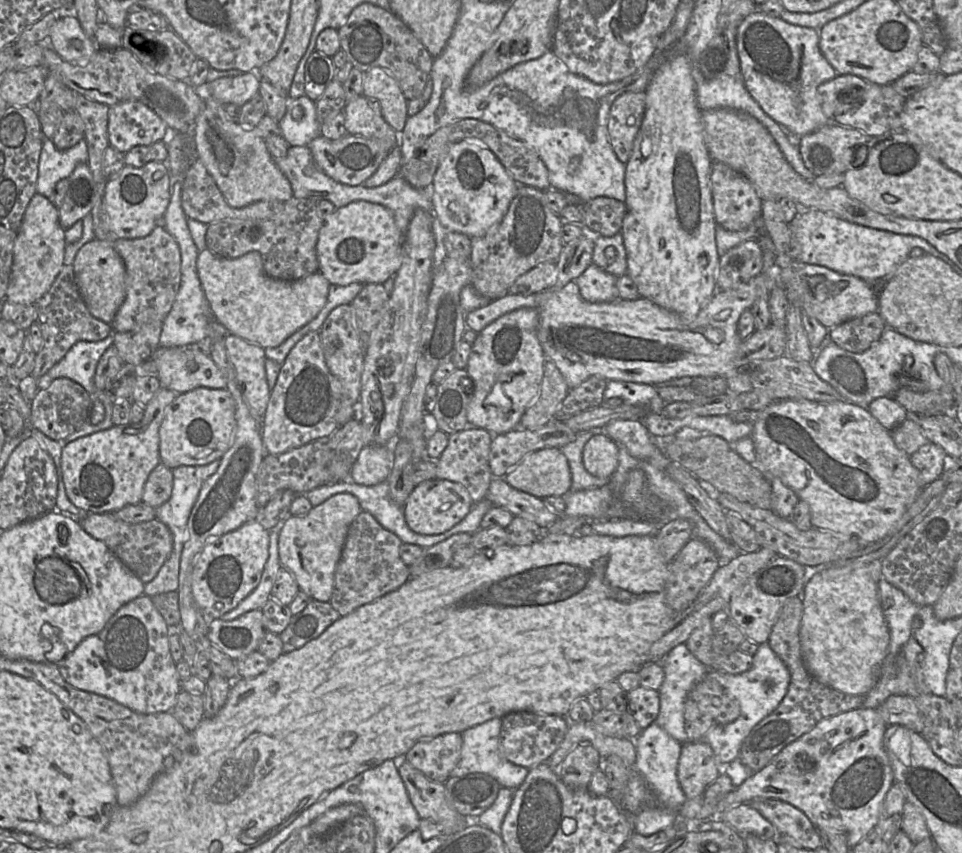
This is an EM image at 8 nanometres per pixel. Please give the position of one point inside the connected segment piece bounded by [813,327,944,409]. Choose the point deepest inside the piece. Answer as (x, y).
(860, 378)

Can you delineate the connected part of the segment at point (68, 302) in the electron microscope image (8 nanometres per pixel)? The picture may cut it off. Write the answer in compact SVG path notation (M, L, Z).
M73 264L63 265L50 288L34 305L36 308L35 324L39 326L43 337L42 348L36 354L31 372L36 380L58 363L76 342L102 340L113 332L110 323L90 313L79 292Z

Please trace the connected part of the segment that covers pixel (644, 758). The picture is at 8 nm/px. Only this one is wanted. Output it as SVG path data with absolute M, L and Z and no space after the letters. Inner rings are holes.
M653 722L641 731L635 740L635 745L636 763L634 770L644 778L656 798L656 805L633 816L633 831L643 836L650 836L669 828L677 828L678 832L684 831L679 811L687 798L677 778L677 766L682 744Z

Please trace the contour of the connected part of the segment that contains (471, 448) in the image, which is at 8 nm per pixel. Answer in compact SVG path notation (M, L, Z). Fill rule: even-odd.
M467 425L459 432L449 435L448 445L436 460L437 479L446 479L462 484L469 492L474 504L485 499L493 475L489 466L489 454L493 435L481 428Z

